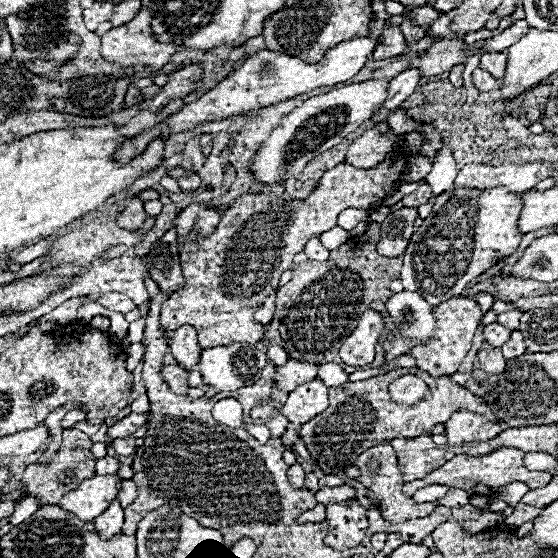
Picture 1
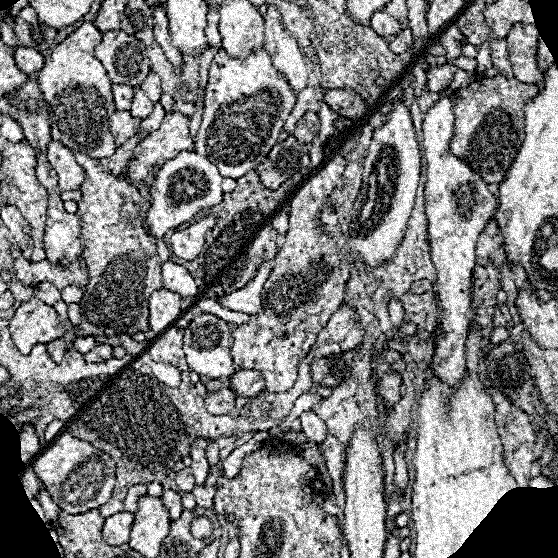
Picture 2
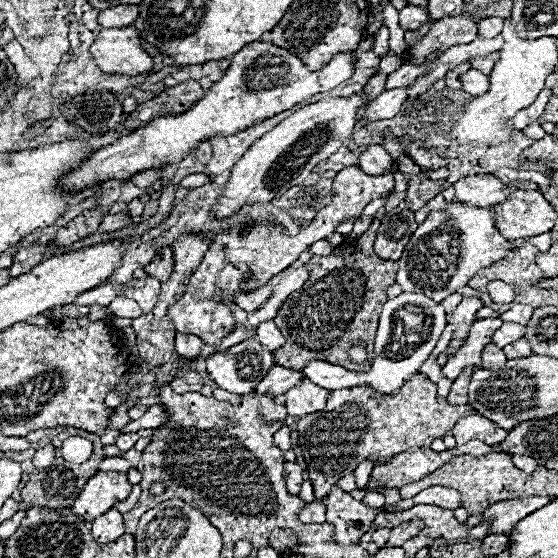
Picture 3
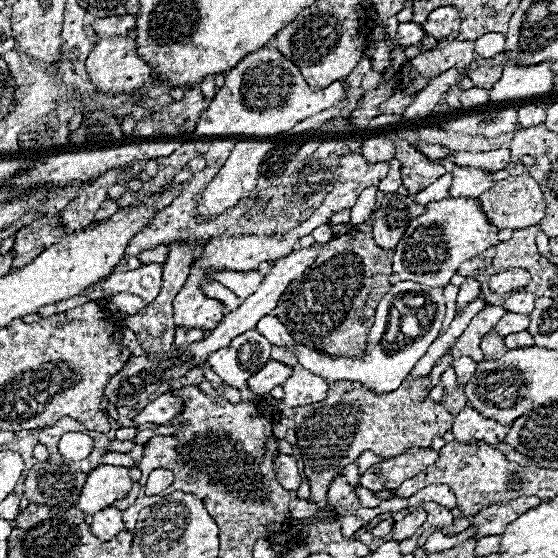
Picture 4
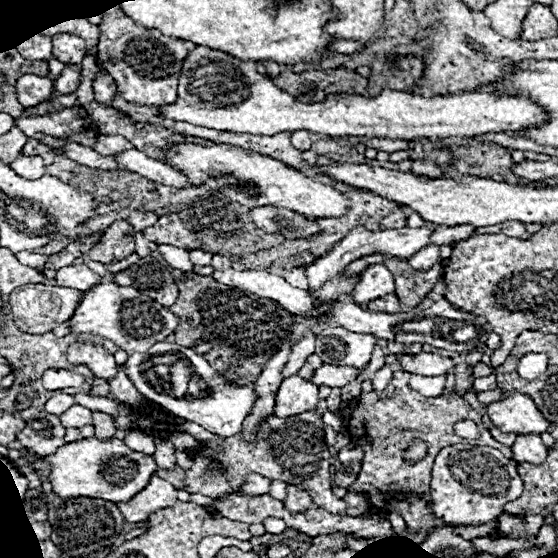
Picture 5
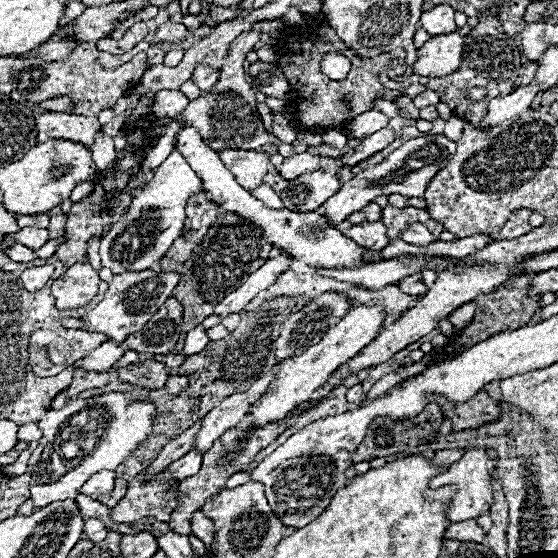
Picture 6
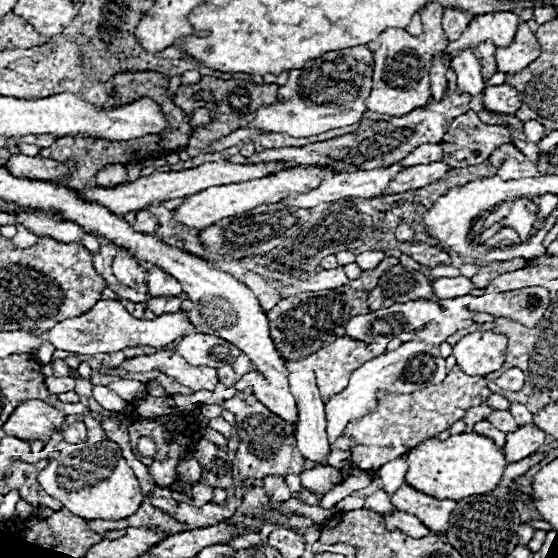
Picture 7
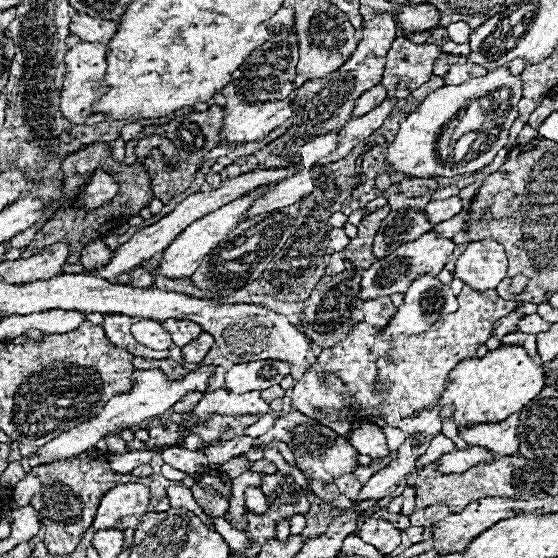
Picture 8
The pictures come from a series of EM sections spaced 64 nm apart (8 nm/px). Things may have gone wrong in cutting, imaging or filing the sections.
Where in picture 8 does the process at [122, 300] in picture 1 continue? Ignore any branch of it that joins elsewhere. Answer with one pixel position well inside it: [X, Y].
[151, 334]

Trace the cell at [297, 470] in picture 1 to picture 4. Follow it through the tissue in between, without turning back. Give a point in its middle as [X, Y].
[287, 472]

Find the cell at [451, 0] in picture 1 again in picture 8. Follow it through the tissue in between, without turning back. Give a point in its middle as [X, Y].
[423, 17]

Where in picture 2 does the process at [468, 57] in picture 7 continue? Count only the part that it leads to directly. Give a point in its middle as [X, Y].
[452, 39]

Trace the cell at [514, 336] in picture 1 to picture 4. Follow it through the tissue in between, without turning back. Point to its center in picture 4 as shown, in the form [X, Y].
[517, 341]

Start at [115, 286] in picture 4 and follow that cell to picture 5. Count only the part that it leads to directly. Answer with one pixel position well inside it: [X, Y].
[361, 243]

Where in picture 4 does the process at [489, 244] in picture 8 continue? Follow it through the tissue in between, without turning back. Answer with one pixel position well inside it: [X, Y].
[472, 289]

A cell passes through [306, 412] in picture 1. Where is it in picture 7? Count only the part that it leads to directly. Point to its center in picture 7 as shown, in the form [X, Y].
[271, 389]

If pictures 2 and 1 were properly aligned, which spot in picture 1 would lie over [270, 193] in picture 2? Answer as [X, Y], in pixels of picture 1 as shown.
[372, 255]

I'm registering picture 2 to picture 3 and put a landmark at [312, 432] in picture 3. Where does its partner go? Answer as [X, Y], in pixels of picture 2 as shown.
[132, 319]

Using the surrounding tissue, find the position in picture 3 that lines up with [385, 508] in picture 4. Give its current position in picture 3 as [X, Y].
[386, 513]

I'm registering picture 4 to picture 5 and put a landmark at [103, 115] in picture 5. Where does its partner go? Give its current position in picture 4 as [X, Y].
[384, 80]

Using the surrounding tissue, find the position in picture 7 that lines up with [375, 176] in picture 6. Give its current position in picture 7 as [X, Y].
[138, 336]

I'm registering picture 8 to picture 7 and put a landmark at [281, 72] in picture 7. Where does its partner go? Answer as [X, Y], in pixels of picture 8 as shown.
[215, 89]

